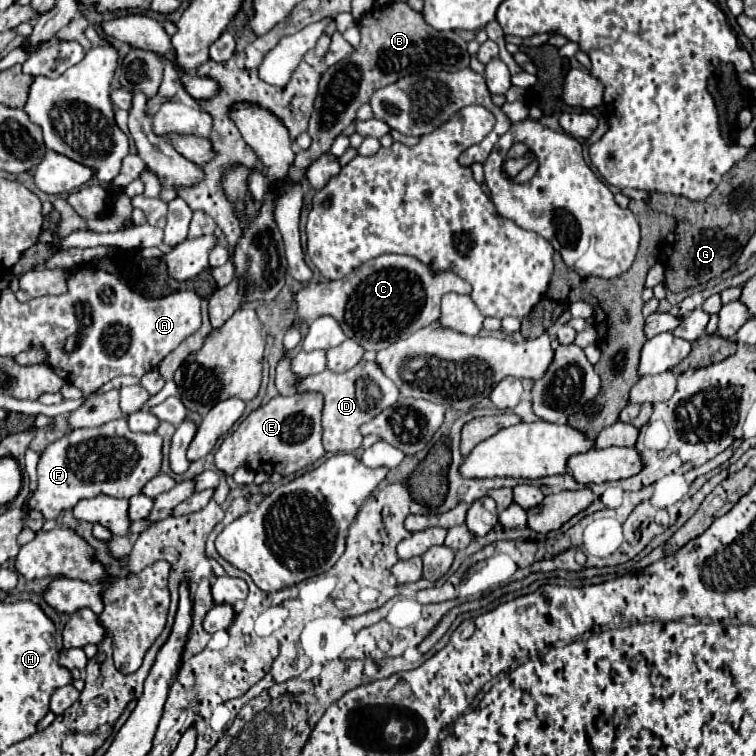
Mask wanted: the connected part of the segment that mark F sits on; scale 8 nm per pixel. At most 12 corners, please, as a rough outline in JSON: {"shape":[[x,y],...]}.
{"shape":[[126,418],[44,448],[30,508],[132,498],[160,474],[162,438]]}

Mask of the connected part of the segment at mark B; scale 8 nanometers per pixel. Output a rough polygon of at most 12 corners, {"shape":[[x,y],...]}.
{"shape":[[406,2],[360,22],[320,80],[288,178],[302,184],[370,96],[422,70],[468,66],[466,40]]}

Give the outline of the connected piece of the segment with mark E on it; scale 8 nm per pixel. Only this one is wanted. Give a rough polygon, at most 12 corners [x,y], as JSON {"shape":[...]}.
{"shape":[[320,392],[276,396],[216,450],[226,476],[324,456]]}

